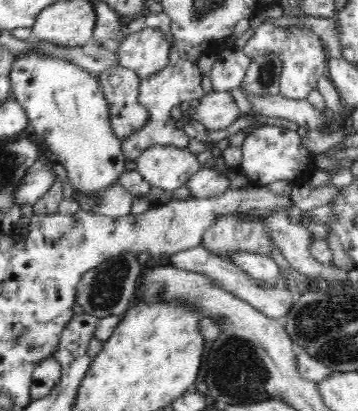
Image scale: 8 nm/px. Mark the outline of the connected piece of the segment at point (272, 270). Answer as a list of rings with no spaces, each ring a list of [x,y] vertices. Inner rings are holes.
[[[233,252],[230,259],[247,272],[253,280],[257,280],[257,284],[261,284],[261,286],[273,285],[275,280],[281,277],[279,266],[269,256],[249,252]]]

